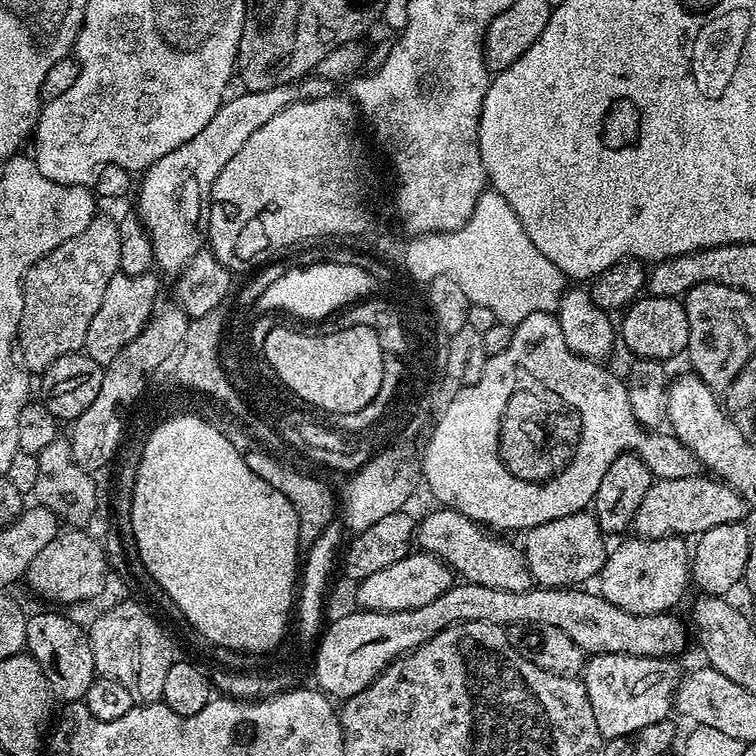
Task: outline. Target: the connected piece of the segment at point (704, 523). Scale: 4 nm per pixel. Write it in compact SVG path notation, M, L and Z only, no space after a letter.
M711 475L673 480L653 479L650 490L646 490L646 498L642 498L642 506L638 506L638 514L634 514L631 531L646 540L670 535L696 538L701 532L714 530L714 526L741 523L749 512L748 503L739 492Z

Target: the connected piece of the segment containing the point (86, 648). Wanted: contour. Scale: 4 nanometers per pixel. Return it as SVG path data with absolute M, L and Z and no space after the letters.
M36 612L27 617L26 652L37 660L51 695L57 701L83 701L86 690L90 690L90 682L97 677L87 631L60 612Z

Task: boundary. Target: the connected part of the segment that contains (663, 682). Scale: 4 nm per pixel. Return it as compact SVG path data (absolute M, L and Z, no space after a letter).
M609 652L589 655L582 669L582 679L590 706L594 706L600 735L609 738L630 734L651 723L669 719L674 708L676 687L682 679L682 671L676 662L675 659L659 656Z

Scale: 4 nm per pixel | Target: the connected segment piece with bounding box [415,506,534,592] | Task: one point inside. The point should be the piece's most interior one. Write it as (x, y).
(468, 548)

